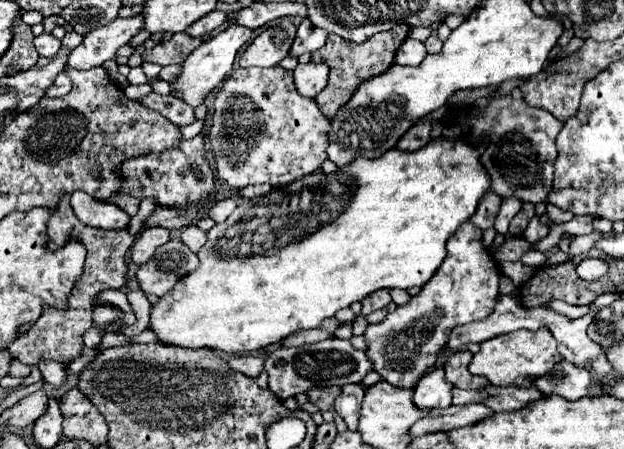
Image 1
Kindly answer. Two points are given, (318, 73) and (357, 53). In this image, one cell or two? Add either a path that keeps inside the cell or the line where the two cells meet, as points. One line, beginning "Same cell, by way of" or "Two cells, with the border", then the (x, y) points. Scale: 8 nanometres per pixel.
Two cells, with the border (311, 61), (323, 62), (330, 67), (328, 85), (316, 96), (316, 99)

